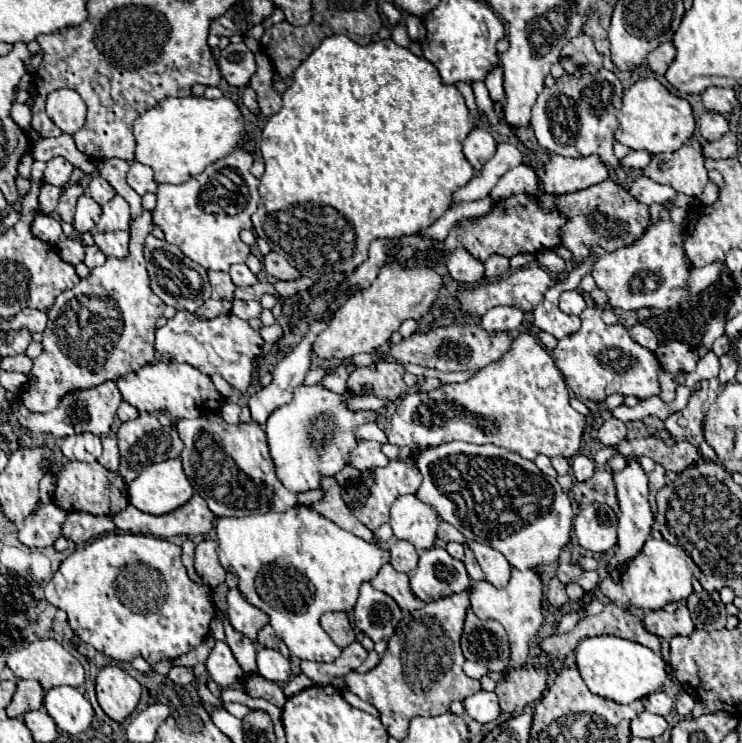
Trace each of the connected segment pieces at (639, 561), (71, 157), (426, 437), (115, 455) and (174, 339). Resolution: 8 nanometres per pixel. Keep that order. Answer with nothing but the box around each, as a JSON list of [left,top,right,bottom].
[[600,538,692,610],[32,134,96,174],[348,332,586,530],[98,436,120,472],[156,310,272,390]]

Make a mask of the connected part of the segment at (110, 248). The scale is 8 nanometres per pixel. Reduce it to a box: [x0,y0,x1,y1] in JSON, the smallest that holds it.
[94,230,130,260]

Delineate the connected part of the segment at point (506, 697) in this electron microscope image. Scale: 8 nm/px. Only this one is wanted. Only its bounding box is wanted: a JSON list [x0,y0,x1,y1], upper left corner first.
[496,668,546,714]

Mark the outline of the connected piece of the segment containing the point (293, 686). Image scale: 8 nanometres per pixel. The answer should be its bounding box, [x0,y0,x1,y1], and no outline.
[284,674,312,698]

